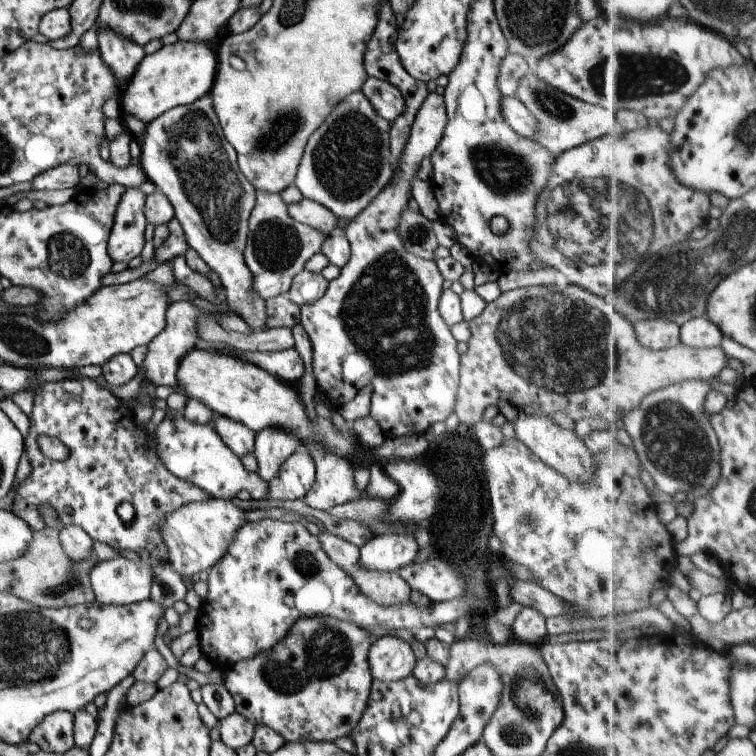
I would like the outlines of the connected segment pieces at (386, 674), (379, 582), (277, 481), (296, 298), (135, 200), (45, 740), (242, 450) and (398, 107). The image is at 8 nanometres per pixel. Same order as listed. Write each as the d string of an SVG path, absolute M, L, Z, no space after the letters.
M398 636L374 637L368 650L368 664L373 680L394 682L412 675L416 656L410 644Z
M359 562L347 571L360 592L384 608L411 601L412 590L398 572L370 572Z
M297 450L284 461L278 474L268 483L268 498L284 501L304 498L312 488L315 476L314 459L305 450Z
M302 271L292 281L287 297L299 307L312 304L324 296L329 281L321 273Z
M130 187L122 195L114 216L114 224L107 242L108 256L114 262L130 262L140 256L145 245L144 216L146 195L139 187Z
M70 711L53 712L32 729L25 742L38 744L42 752L63 755L75 746L74 718Z
M217 415L213 427L224 441L224 444L236 456L242 458L242 456L254 452L256 435L251 428L220 415Z
M369 76L365 79L361 91L368 97L375 111L389 123L406 108L402 94L388 81Z

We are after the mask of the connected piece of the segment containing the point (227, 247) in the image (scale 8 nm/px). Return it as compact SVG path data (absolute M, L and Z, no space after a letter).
M205 94L192 104L173 108L152 120L139 141L144 174L170 200L190 248L220 277L230 310L253 332L268 330L266 300L254 292L252 272L244 258L255 190L242 174L237 152L224 136L212 96Z

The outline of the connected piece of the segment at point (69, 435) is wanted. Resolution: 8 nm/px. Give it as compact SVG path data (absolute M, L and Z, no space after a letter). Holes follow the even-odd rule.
M82 374L66 377L56 382L44 382L36 388L32 412L29 418L30 430L24 439L24 452L27 453L31 466L30 475L16 488L16 494L11 511L25 520L34 532L40 532L45 527L40 518L40 506L48 504L56 510L59 527L76 525L82 528L93 540L108 544L120 550L147 550L150 560L156 565L167 561L168 548L160 534L161 522L172 512L191 502L202 502L213 498L202 488L190 484L172 474L160 460L156 450L156 436L151 432L140 430L134 421L133 411L126 404L94 379ZM38 436L52 436L63 442L69 450L69 456L64 461L45 458L38 447ZM122 502L130 502L135 513L130 521L123 521L118 516L118 506Z

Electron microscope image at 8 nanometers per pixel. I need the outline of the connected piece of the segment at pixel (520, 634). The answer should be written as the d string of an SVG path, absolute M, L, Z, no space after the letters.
M529 606L520 610L520 614L516 616L511 628L515 640L524 641L526 644L540 646L548 635L544 616Z

